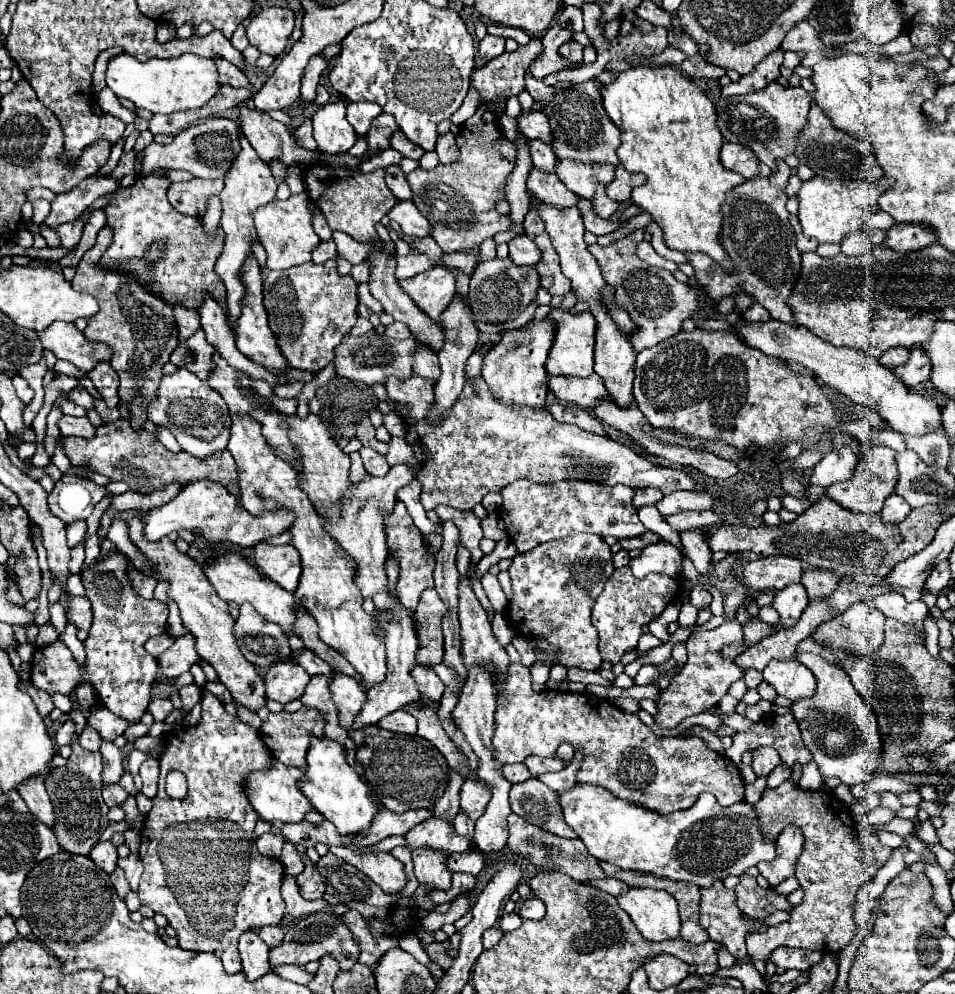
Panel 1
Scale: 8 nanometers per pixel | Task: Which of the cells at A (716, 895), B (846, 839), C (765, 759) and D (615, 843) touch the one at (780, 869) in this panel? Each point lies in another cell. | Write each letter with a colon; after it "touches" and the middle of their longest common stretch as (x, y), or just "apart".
A: apart
B: touches (802, 845)
C: apart
D: touches (772, 859)

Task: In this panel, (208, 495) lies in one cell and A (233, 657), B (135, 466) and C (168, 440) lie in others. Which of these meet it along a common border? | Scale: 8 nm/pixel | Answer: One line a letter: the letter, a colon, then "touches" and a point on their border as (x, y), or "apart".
A: touches (145, 536)
B: touches (218, 484)
C: apart

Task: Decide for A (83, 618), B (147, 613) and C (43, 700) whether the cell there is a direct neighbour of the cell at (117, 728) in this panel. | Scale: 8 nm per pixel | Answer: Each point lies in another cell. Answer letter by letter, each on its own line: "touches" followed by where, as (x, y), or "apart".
A: apart
B: touches (116, 715)
C: apart

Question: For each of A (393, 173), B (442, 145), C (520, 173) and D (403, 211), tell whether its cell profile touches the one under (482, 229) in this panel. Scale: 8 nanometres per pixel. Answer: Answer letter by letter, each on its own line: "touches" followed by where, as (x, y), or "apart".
A: touches (409, 187)
B: touches (458, 153)
C: touches (512, 169)
D: touches (423, 215)

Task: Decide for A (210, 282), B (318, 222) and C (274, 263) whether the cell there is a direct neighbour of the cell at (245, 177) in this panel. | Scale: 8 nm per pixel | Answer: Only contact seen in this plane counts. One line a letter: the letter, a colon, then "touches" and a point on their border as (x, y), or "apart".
A: touches (217, 274)
B: apart
C: touches (253, 214)

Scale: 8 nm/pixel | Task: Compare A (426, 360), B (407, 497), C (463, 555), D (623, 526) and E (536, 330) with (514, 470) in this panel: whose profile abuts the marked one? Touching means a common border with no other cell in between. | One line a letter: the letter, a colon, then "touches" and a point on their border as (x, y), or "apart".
A: touches (423, 377)
B: touches (420, 495)
C: apart
D: touches (568, 479)
E: touches (505, 404)

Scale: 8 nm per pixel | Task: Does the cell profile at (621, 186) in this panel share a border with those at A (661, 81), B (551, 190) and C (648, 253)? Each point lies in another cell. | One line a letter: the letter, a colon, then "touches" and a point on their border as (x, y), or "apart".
A: touches (638, 172)
B: apart
C: apart

